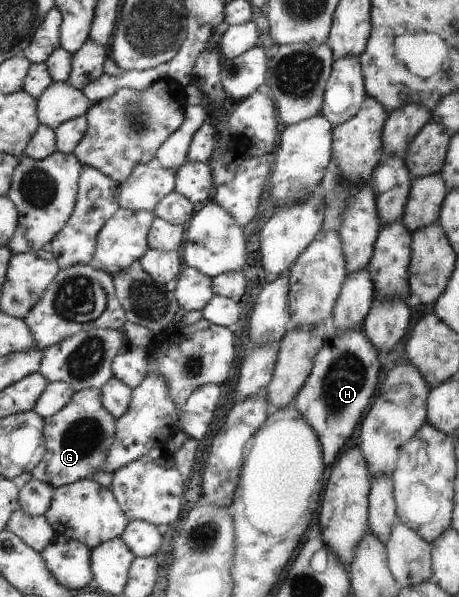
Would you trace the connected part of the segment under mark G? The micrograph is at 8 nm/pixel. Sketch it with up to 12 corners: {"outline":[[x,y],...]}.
{"outline":[[102,389],[46,419],[33,474],[56,489],[106,465],[118,418]]}

